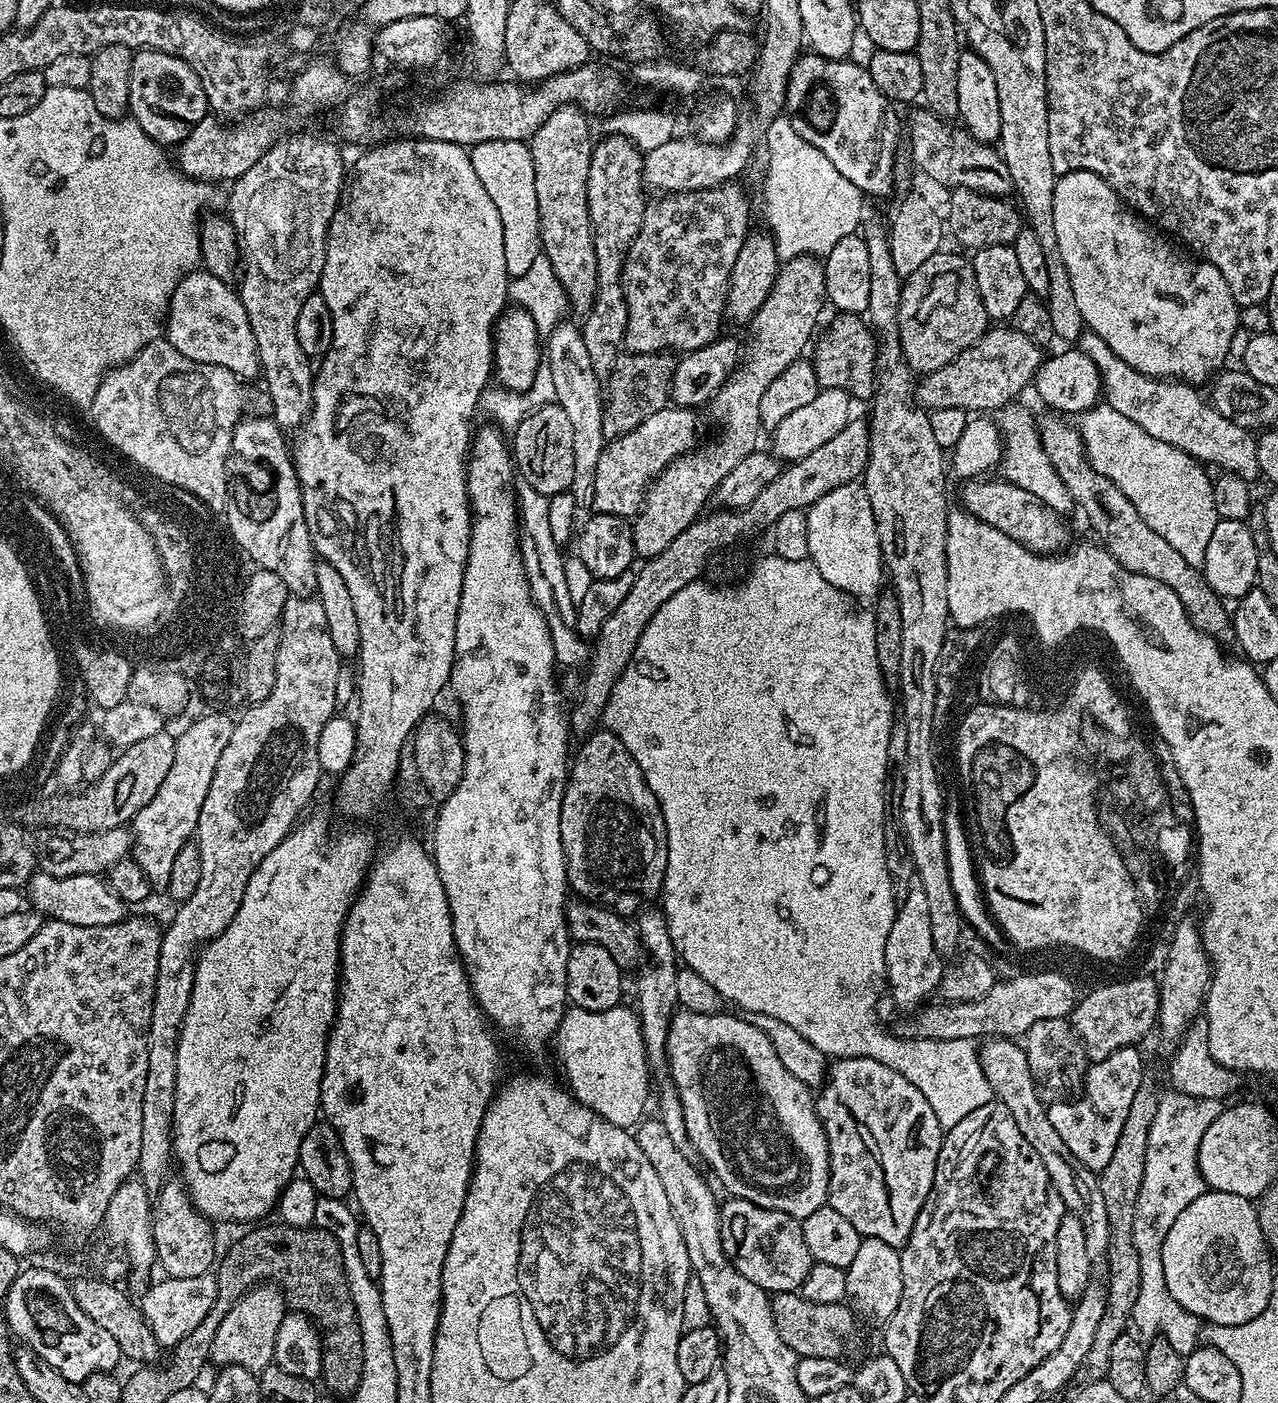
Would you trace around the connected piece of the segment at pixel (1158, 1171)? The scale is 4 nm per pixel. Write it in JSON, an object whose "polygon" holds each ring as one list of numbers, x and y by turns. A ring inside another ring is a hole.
{"polygon":[[1173,1090,1165,1091,1161,1095,1147,1139,1142,1187,1138,1192,1134,1212,1131,1232,1139,1256,1142,1277,1131,1323,1141,1337,1161,1336,1181,1356,1187,1356,1198,1347,1202,1322,1196,1315,1178,1306,1173,1295,1166,1290,1162,1243,1175,1219,1194,1202,1195,1198,1207,1191,1207,1184,1197,1166,1198,1146,1201,1145,1207,1127,1214,1122,1223,1107,1219,1099,1194,1097]]}

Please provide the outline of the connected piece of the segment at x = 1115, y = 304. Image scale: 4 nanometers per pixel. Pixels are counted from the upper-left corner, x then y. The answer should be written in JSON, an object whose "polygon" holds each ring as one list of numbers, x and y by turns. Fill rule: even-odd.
{"polygon":[[1068,172,1057,179,1054,234,1058,234,1058,248,1070,276,1074,302,1087,331,1098,334,1122,362,1142,374,1200,386,1203,380,1211,381,1225,367,1224,359,1232,348,1242,312,1234,294,1230,294,1226,278,1222,278,1216,267,1207,260,1175,252,1163,235,1155,236,1151,230,1098,174]]}

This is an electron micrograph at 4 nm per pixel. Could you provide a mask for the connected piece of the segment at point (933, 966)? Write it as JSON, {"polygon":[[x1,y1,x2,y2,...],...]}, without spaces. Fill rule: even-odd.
{"polygon":[[913,883,899,901,894,926,890,926,890,934,886,938,884,971,888,988,892,991,893,1002,900,1008,908,1008,907,1010,921,1007,931,997,928,995,939,989,940,979,946,969,945,961,934,946,934,938,930,934,928,910,926,893,920,884]]}

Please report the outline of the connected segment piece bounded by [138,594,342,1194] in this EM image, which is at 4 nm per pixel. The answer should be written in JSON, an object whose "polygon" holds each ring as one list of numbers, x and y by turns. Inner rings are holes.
{"polygon":[[289,595,284,613,280,616,278,632,280,645,276,651,276,681,273,689,264,701,245,707,240,712,245,711,240,720,238,716,233,723,230,742,226,742,226,750,222,750,222,758,218,758,218,770,214,770,206,802,202,802,202,810,198,814,194,837,202,858,202,879,198,882,198,890,194,890,194,894,190,894,190,898,177,907,180,909,177,910,176,917,169,922,168,928,166,924,160,937,158,978,154,986,154,1006,150,1010,148,1027,146,1090,142,1090,142,1150,138,1165,139,1179,144,1181,150,1194,162,1190,164,1181,170,1174,168,1162,170,1164,174,1158,172,1115,178,1082,178,1042,194,990,197,955,209,940,218,938,218,934,230,926,234,914,238,914,238,906,242,906,250,874,254,874,262,858,266,858,266,854,270,854,270,850,274,850,274,846,281,844,289,832,297,827,301,819,300,811,311,802,312,795,320,784,320,776,322,777,318,734,322,734,322,726,326,726,326,722,338,712,336,687,342,675,342,658,338,650,334,650,334,641,330,638,326,614,319,599,311,595]]}

